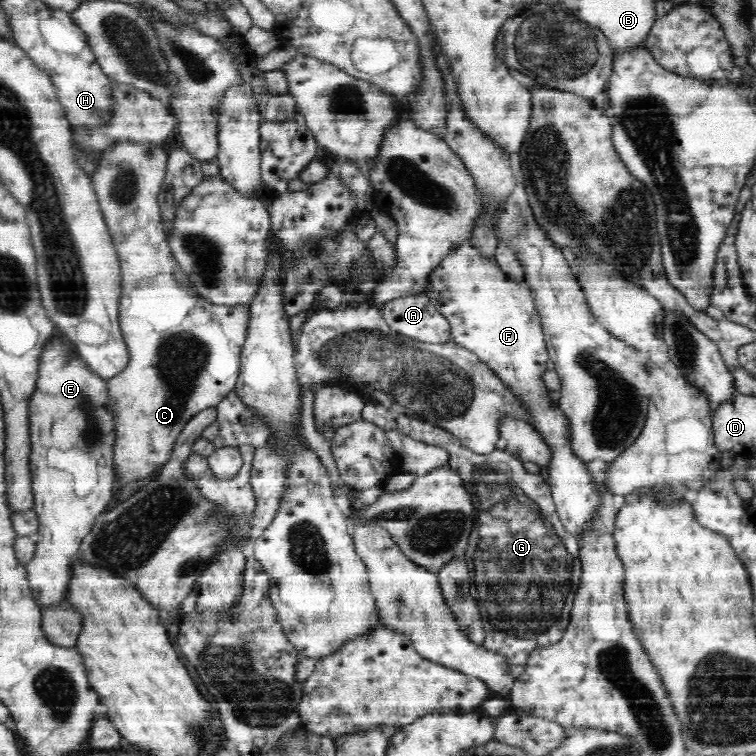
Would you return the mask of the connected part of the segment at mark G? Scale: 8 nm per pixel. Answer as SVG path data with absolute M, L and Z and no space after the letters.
M396 416L396 420L406 436L426 444L438 445L449 452L446 466L459 476L470 496L474 507L474 526L464 555L466 567L470 570L469 594L480 610L485 628L483 647L503 660L507 674L518 678L534 652L558 644L570 625L571 608L578 592L581 592L582 576L585 574L583 564L578 559L581 543L566 530L559 519L545 473L534 474L526 470L519 450L505 447L489 453L477 453L462 446L451 432L432 422L408 416Z

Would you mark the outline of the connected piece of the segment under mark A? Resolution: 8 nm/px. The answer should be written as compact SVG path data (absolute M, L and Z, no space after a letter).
M426 292L397 296L381 307L388 326L402 334L430 344L450 344L452 325L438 312Z

